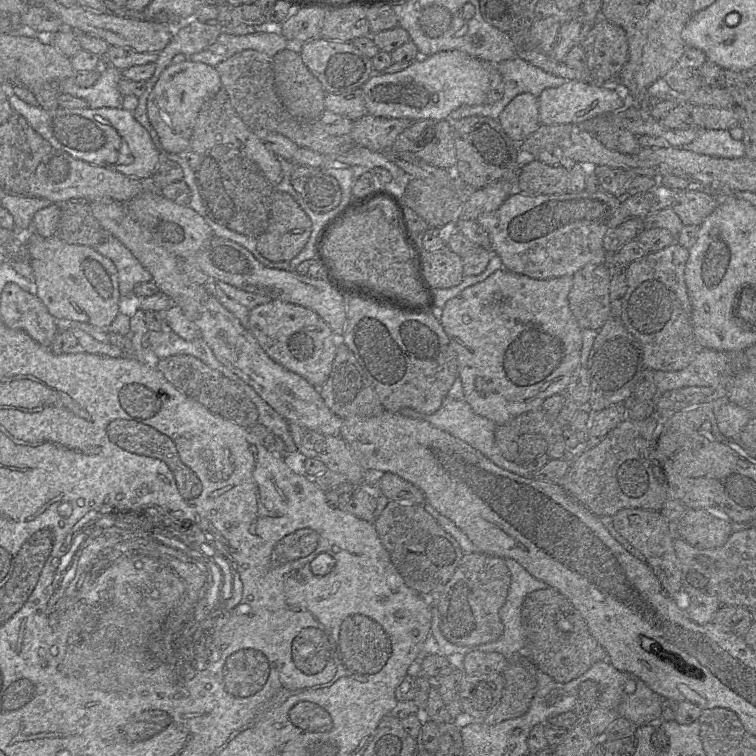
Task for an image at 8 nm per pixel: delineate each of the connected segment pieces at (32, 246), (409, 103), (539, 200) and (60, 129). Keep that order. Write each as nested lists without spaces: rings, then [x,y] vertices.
[[[28,231],[25,242],[35,276],[37,296],[55,319],[87,323],[107,329],[122,312],[116,266],[93,247],[69,244],[56,235],[44,238]]]
[[[458,50],[418,57],[406,69],[397,73],[374,73],[362,86],[368,114],[384,118],[407,118],[412,121],[448,119],[450,113],[461,106],[484,104],[489,89],[490,78],[486,62]]]
[[[605,191],[554,195],[512,193],[494,212],[479,215],[477,223],[489,234],[492,254],[497,254],[503,268],[534,279],[573,276],[588,264],[602,265],[606,251],[603,238],[624,218],[622,198]]]
[[[16,95],[9,97],[14,113],[24,117],[30,126],[47,140],[54,149],[62,150],[72,157],[89,164],[120,172],[128,177],[150,180],[163,159],[163,153],[155,146],[148,131],[134,118],[133,112],[123,108],[79,108],[58,107],[44,110],[40,106],[31,106]]]

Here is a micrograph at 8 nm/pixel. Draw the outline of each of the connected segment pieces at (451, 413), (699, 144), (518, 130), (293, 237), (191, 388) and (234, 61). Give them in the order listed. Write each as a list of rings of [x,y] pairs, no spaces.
[[[446,396],[441,404],[441,407],[433,414],[423,414],[412,408],[403,408],[398,413],[413,419],[426,421],[432,426],[468,443],[497,466],[509,470],[517,475],[526,478],[533,478],[532,472],[526,468],[526,465],[509,461],[501,454],[501,451],[495,442],[494,434],[496,424],[488,418],[476,414],[465,400],[454,400]]]
[[[700,130],[700,134],[695,140],[679,148],[726,159],[745,156],[743,141],[732,138],[728,130]]]
[[[531,93],[518,94],[502,111],[498,121],[506,135],[520,144],[540,126],[538,97]]]
[[[274,190],[270,197],[270,216],[266,230],[256,238],[258,252],[272,262],[290,261],[305,247],[311,234],[312,223],[305,212],[287,193]]]
[[[174,355],[160,359],[156,368],[178,390],[220,415],[246,429],[258,423],[258,410],[243,390],[220,372],[209,368],[192,355]]]
[[[244,50],[214,67],[238,116],[251,130],[268,130],[279,133],[299,148],[308,148],[323,155],[328,162],[345,154],[358,145],[350,135],[335,136],[327,133],[320,120],[314,123],[300,122],[294,118],[280,101],[274,82],[272,58],[256,51]]]

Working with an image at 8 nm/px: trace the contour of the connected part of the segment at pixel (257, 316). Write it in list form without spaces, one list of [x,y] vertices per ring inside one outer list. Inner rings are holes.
[[[271,300],[249,311],[248,331],[272,360],[300,375],[315,388],[323,386],[328,379],[340,338],[312,310]]]

